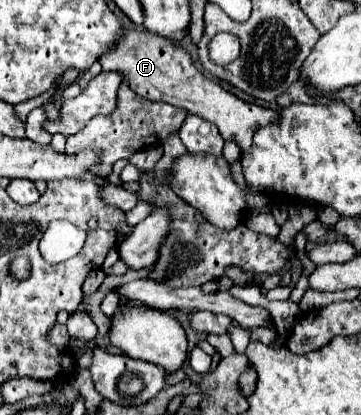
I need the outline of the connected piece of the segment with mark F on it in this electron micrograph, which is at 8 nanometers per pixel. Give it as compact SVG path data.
M122 30L116 46L108 52L104 52L98 62L102 64L102 70L114 70L120 72L122 78L128 82L130 90L140 94L148 100L160 100L168 102L172 106L184 108L188 114L196 114L212 124L218 126L224 140L236 140L242 148L242 152L250 150L254 130L258 126L266 126L272 120L276 120L276 112L244 102L236 98L232 92L224 90L214 80L206 78L190 60L190 56L182 48L174 48L168 40L162 36L142 32L142 30Z

